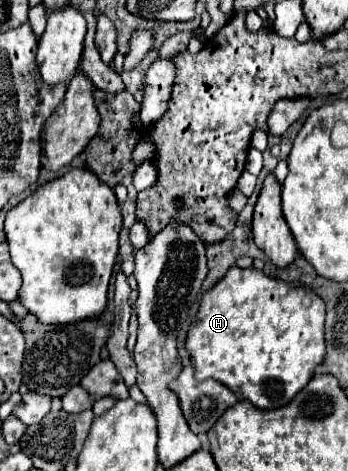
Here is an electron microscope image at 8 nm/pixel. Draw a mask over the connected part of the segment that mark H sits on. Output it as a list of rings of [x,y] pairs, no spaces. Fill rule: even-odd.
[[[232,266],[228,274],[204,294],[196,322],[188,330],[186,348],[196,366],[196,380],[218,380],[236,392],[236,396],[250,400],[256,408],[280,408],[312,380],[316,366],[320,366],[326,356],[324,318],[324,302],[312,289],[270,278],[256,268]]]

